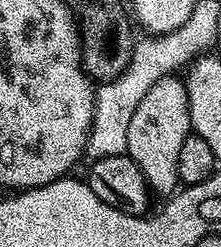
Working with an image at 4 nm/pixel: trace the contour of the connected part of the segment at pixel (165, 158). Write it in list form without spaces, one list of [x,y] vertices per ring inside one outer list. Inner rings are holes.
[[[165,76],[148,89],[148,94],[137,105],[129,121],[126,150],[140,172],[144,172],[144,180],[155,195],[170,196],[179,189],[180,148],[190,133],[192,127],[186,83],[181,77]]]

